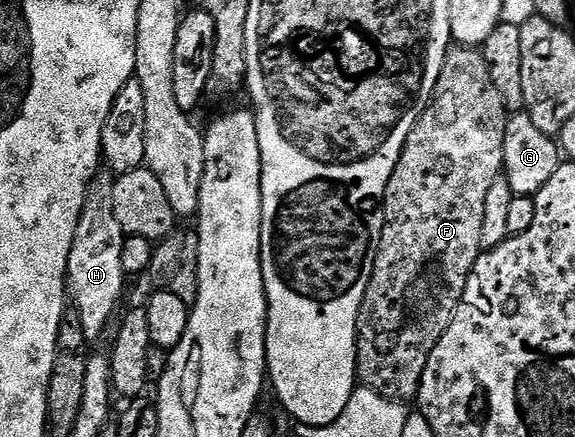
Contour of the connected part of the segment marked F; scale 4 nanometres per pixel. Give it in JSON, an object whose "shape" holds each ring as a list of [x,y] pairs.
{"shape":[[[465,46],[451,47],[442,63],[440,78],[432,85],[432,92],[434,97],[430,105],[421,109],[408,134],[380,204],[382,232],[380,228],[376,236],[372,253],[374,267],[370,270],[370,281],[358,315],[357,379],[361,387],[371,388],[386,399],[399,402],[410,402],[417,397],[424,366],[448,330],[450,317],[462,299],[466,280],[483,251],[480,230],[484,200],[491,181],[503,171],[508,113],[492,84],[481,51]]]}

